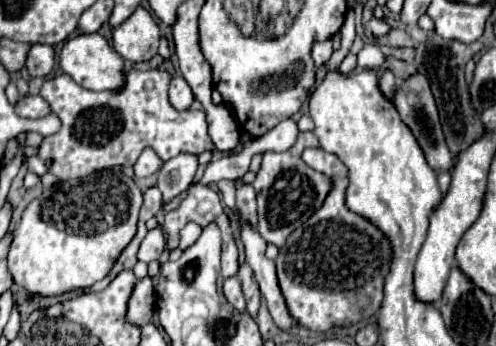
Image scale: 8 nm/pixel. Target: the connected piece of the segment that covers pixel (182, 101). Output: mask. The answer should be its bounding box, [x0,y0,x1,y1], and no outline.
[168,74,194,110]

